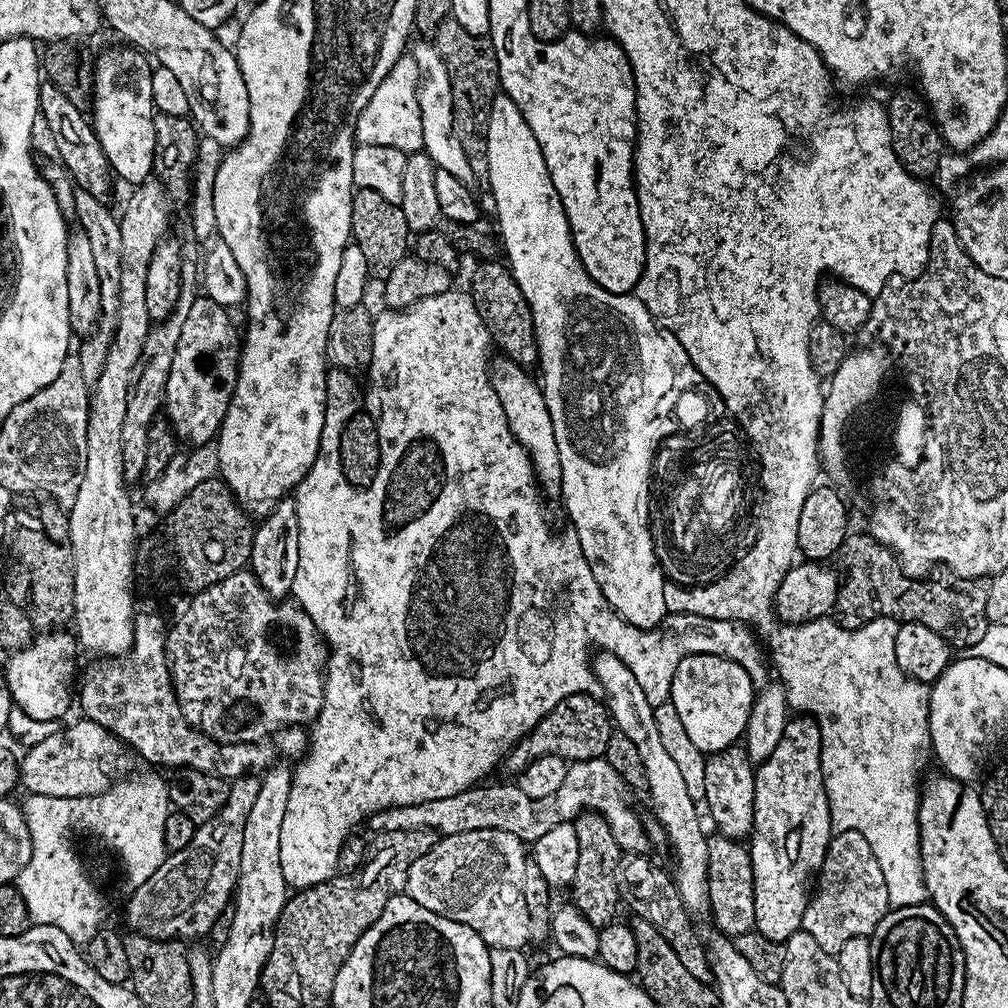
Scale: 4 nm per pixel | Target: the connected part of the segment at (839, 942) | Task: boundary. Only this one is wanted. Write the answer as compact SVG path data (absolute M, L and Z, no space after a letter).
M838 832L828 844L828 852L814 880L814 891L800 927L814 937L822 950L838 953L850 938L871 937L872 931L890 911L886 894L886 878L878 866L878 858L870 850L870 842L857 832Z

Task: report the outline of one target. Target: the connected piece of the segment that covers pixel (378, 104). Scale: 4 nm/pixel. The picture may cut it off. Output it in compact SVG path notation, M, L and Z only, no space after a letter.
M410 54L400 56L390 74L382 80L374 97L367 103L356 120L356 140L359 145L394 146L405 154L423 149L422 118L418 88L420 72Z

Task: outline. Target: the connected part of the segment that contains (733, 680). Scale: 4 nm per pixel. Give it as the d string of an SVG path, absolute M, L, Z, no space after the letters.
M710 654L684 656L674 670L670 703L678 710L690 742L706 754L733 747L743 737L750 718L754 689L750 674L738 662Z

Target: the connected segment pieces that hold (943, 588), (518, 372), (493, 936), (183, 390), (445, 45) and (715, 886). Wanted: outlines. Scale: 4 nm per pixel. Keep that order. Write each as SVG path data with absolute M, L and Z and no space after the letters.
M849 534L839 550L839 560L841 566L844 567L844 572L842 570L842 583L837 594L834 612L839 623L844 627L860 628L863 624L869 624L871 620L881 618L906 624L921 624L930 626L934 634L942 634L942 638L946 638L946 642L956 650L966 650L985 636L989 625L986 612L989 590L987 579L972 580L969 576L955 574L946 574L948 576L940 576L937 580L907 577L897 560L896 553L886 545L880 544L871 534L865 534L865 536Z
M501 358L497 364L495 361L491 365L490 379L502 402L510 430L516 435L516 441L528 451L528 456L532 459L532 470L536 473L541 489L547 495L549 492L556 498L560 496L560 479L562 478L558 442L554 438L552 415L546 406L541 381L535 375L532 377L528 372L531 371L527 367L516 364L513 360Z
M497 828L486 830L470 830L453 836L440 836L436 845L422 858L410 866L406 895L418 906L426 906L426 910L434 910L434 914L450 918L459 924L470 926L489 949L493 948L519 948L532 940L532 927L530 926L530 913L526 910L526 866L530 863L526 855L525 841L518 839L514 834Z
M207 294L197 295L174 350L174 360L164 387L162 412L172 423L177 441L184 443L185 440L188 446L215 441L234 394L240 369L242 336L238 328L236 332L228 316L231 316L229 309L214 302Z
M446 19L437 26L434 33L434 45L440 52L449 71L450 86L453 88L453 128L459 142L467 149L472 158L484 155L488 139L488 112L492 109L492 100L501 91L498 58L494 46L487 36L470 34L454 19Z
M719 834L708 836L708 898L717 933L735 938L755 929L752 854L741 841Z

